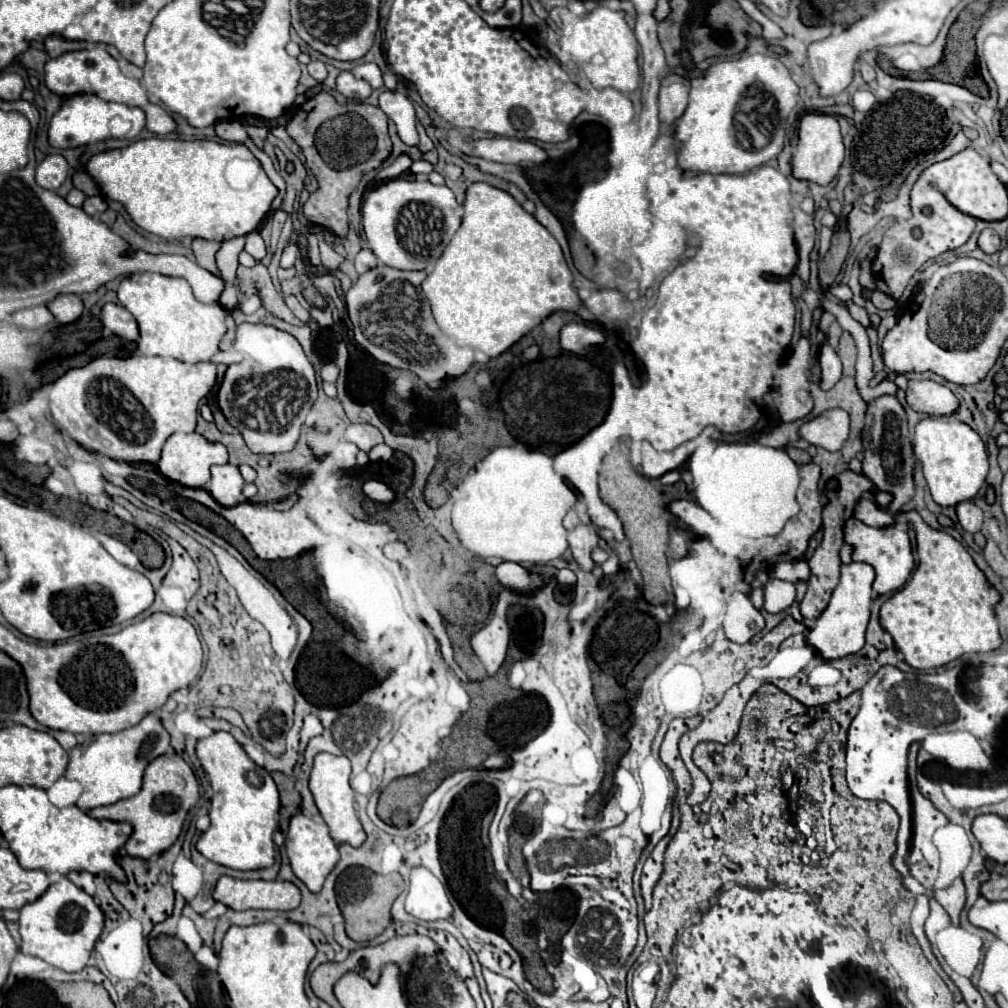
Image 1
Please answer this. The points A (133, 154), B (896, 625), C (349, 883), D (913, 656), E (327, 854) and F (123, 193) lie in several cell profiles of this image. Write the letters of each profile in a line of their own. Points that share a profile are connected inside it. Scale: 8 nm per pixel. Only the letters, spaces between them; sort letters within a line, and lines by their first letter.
A F
B D
C
E

